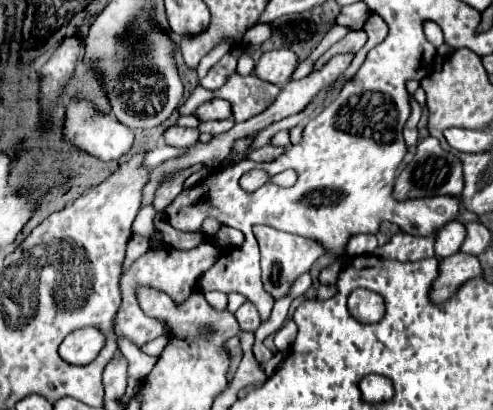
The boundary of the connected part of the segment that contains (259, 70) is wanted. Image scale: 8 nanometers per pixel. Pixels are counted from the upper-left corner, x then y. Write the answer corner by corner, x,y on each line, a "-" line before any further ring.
274,49
274,51
266,51
260,55
260,59
256,61
254,73
262,81
282,85
294,73
296,63
298,59
290,49

